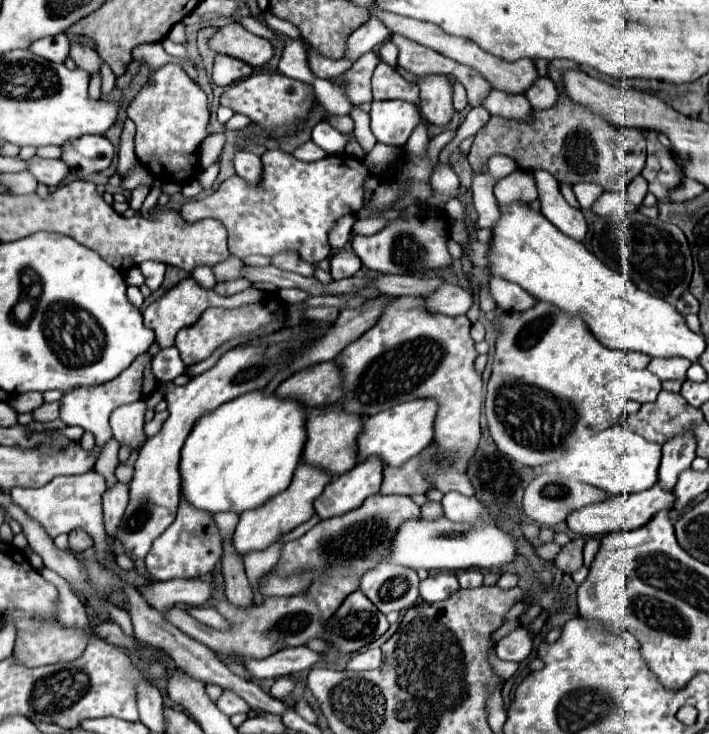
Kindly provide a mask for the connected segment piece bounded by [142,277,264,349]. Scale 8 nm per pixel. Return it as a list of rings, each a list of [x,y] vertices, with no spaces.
[[[186,277],[182,281],[178,281],[172,289],[168,289],[158,301],[150,303],[142,315],[144,315],[144,321],[150,329],[154,329],[156,333],[156,341],[160,343],[160,347],[170,347],[174,343],[174,337],[176,333],[182,329],[182,327],[188,327],[192,325],[194,321],[198,321],[198,317],[208,309],[208,307],[236,307],[236,305],[244,305],[244,303],[250,303],[250,301],[262,301],[264,293],[250,287],[238,295],[232,295],[232,297],[222,297],[218,295],[214,289],[206,289],[202,285],[198,285],[192,277]]]

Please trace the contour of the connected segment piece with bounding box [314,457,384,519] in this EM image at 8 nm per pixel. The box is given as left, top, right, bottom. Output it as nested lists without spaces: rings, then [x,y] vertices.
[[[378,457],[358,463],[354,469],[334,477],[322,495],[314,501],[314,511],[320,519],[330,519],[334,515],[344,515],[360,507],[366,497],[376,495],[382,483],[382,461]]]

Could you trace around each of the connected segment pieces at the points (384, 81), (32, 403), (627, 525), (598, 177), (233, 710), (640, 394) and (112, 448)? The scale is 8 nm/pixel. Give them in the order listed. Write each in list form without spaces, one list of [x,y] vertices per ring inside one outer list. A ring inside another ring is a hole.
[[[382,61],[372,73],[372,95],[374,99],[404,99],[410,103],[418,103],[418,87]]]
[[[22,393],[22,395],[16,395],[10,399],[10,405],[14,407],[16,413],[28,413],[28,411],[34,411],[36,407],[40,407],[44,401],[42,401],[42,393]]]
[[[658,485],[642,491],[642,493],[632,493],[632,495],[616,495],[610,497],[608,501],[600,501],[598,505],[588,505],[586,509],[578,509],[574,513],[570,513],[570,517],[566,519],[568,529],[572,533],[578,535],[586,535],[586,537],[594,537],[594,535],[606,535],[612,531],[632,531],[642,527],[654,513],[658,513],[660,509],[670,509],[674,503],[674,495],[662,491]],[[588,531],[592,531],[592,535],[588,535]]]
[[[552,61],[550,63],[550,77],[560,89],[560,99],[558,99],[558,103],[552,109],[534,111],[530,123],[502,119],[502,117],[490,117],[490,121],[476,133],[474,145],[472,145],[470,153],[468,153],[468,161],[470,161],[472,169],[474,169],[474,173],[480,173],[482,165],[490,157],[506,155],[506,157],[516,161],[518,169],[532,171],[532,173],[538,171],[538,169],[544,169],[544,171],[552,173],[560,183],[568,183],[568,185],[574,185],[574,183],[596,183],[604,191],[620,191],[620,189],[624,189],[622,187],[624,183],[632,181],[642,171],[644,161],[646,161],[646,143],[644,143],[644,135],[640,133],[640,129],[614,127],[614,125],[602,121],[602,117],[592,115],[586,107],[574,105],[574,101],[570,101],[564,95],[564,91],[562,91],[560,73],[564,69],[578,69],[578,65],[574,65],[572,61]]]
[[[222,693],[222,697],[218,699],[218,709],[224,713],[224,715],[228,715],[228,717],[232,717],[232,715],[236,715],[236,713],[248,713],[250,711],[250,707],[246,705],[246,701],[242,701],[236,693]]]
[[[648,369],[642,371],[626,371],[626,375],[622,377],[622,393],[628,399],[640,401],[640,403],[648,403],[654,401],[660,393],[660,379],[656,375],[652,375]]]
[[[110,439],[110,441],[104,445],[102,457],[98,457],[96,467],[94,467],[98,473],[102,473],[102,475],[106,477],[108,487],[110,487],[112,483],[116,483],[114,469],[116,469],[116,465],[118,465],[118,449],[120,449],[120,443],[114,441],[114,439]]]

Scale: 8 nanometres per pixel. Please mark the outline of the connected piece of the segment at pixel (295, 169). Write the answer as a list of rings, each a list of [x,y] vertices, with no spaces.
[[[282,151],[264,153],[262,163],[264,163],[262,185],[250,187],[244,179],[234,175],[225,180],[212,195],[200,201],[186,203],[182,207],[182,217],[186,221],[198,221],[206,217],[222,221],[228,231],[230,253],[236,257],[246,257],[254,253],[262,253],[270,257],[274,253],[294,249],[300,253],[304,261],[316,265],[318,261],[330,255],[328,231],[332,229],[334,221],[342,215],[356,213],[364,205],[364,195],[366,195],[364,181],[366,181],[368,169],[360,159],[348,157],[348,155],[330,155],[314,163],[304,163],[304,161],[296,161],[296,157],[290,157],[290,153],[282,153]]]

